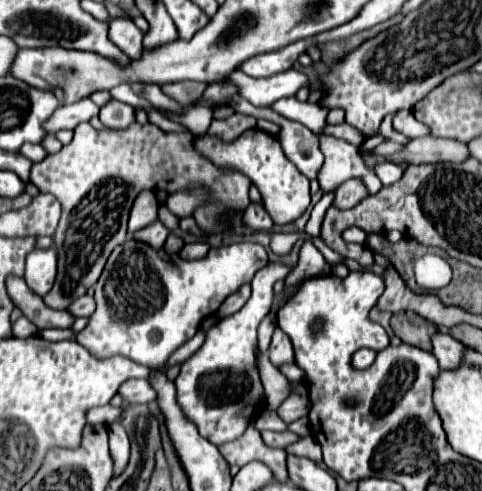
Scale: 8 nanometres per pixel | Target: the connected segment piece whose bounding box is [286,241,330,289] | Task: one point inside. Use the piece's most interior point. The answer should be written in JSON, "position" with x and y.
{"position":[312,263]}

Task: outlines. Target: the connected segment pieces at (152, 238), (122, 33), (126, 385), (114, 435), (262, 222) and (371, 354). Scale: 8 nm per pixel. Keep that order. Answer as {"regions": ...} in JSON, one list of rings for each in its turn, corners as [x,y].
{"regions":[[[[156,219],[154,223],[150,223],[150,225],[146,225],[144,229],[136,231],[134,237],[140,237],[140,241],[148,241],[150,245],[156,245],[156,249],[158,249],[158,247],[164,245],[168,233],[170,233],[170,231],[164,227],[164,223],[162,223],[160,219]]],[[[118,17],[118,19],[110,19],[110,39],[124,49],[124,53],[128,53],[128,57],[132,59],[140,59],[142,57],[142,31],[136,29],[136,25],[132,23],[130,17]]],[[[128,379],[120,385],[118,393],[122,395],[122,399],[128,405],[136,405],[136,403],[152,403],[156,401],[156,391],[150,385],[148,379]]],[[[112,423],[108,429],[108,435],[110,435],[112,457],[116,461],[116,473],[120,473],[120,469],[124,469],[124,463],[128,461],[128,453],[130,453],[128,433],[120,423]]],[[[250,205],[246,211],[244,211],[244,217],[242,217],[242,223],[246,229],[258,233],[258,231],[270,231],[272,229],[272,219],[270,215],[266,213],[266,209],[262,205]]],[[[358,349],[354,355],[352,355],[352,367],[358,369],[358,371],[364,371],[368,369],[376,359],[376,351],[372,349]]]]}

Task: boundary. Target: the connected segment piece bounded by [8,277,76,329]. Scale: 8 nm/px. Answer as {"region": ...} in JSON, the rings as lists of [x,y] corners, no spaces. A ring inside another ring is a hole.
{"region":[[[24,279],[8,281],[8,293],[12,293],[12,301],[16,301],[16,307],[22,309],[22,313],[38,327],[38,329],[48,329],[48,327],[58,327],[58,329],[72,329],[74,315],[66,311],[56,311],[44,305],[42,297],[36,295]]]}

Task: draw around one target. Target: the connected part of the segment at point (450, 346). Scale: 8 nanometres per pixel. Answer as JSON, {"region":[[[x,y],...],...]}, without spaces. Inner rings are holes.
{"region":[[[438,333],[436,337],[432,337],[432,347],[434,347],[432,349],[434,357],[440,361],[440,369],[454,371],[454,369],[458,369],[462,365],[466,347],[460,345],[460,341]]]}

